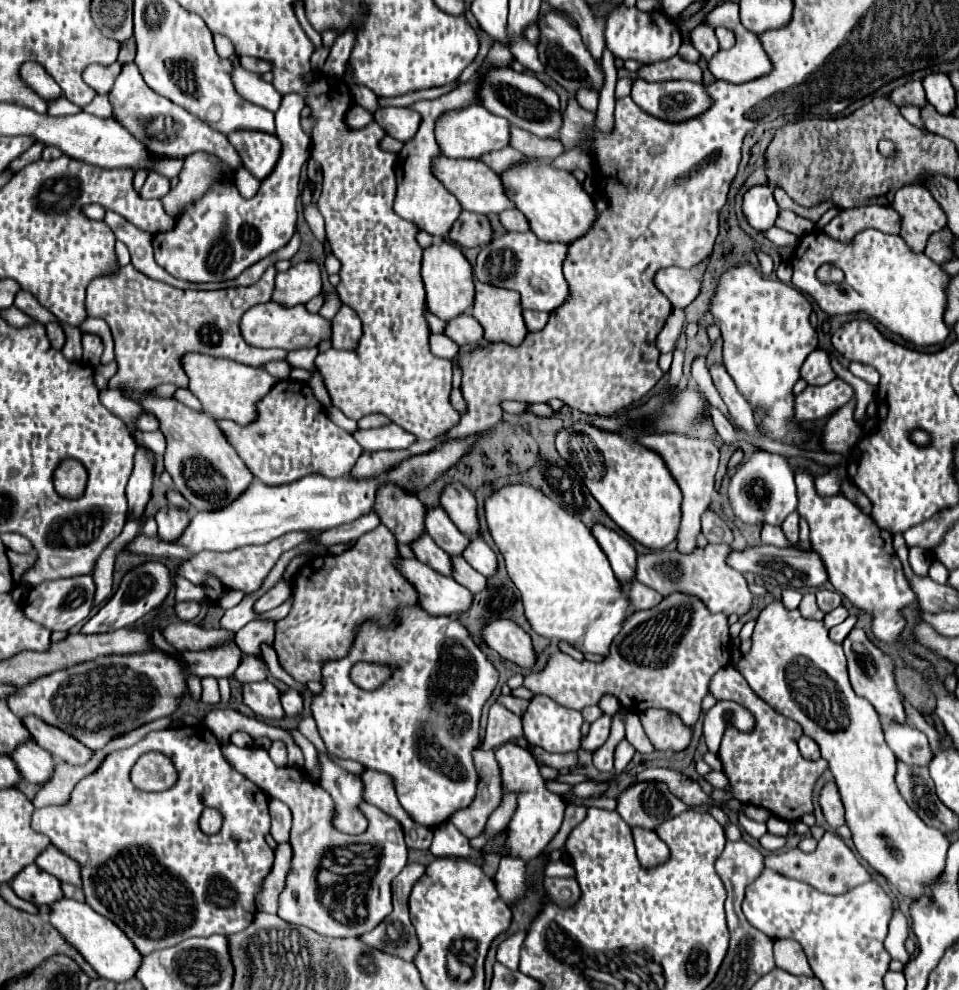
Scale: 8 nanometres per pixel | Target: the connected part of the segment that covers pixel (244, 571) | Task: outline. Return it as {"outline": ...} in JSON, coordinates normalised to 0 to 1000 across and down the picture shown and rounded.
{"outline":[[[303,537],[299,541],[291,541],[274,552],[253,552],[241,558],[208,558],[205,562],[201,562],[199,566],[195,566],[193,570],[189,570],[185,574],[185,578],[189,582],[193,582],[197,588],[201,590],[212,590],[214,580],[224,580],[226,584],[230,584],[230,588],[239,594],[239,596],[253,596],[255,600],[270,596],[274,584],[283,578],[283,574],[287,572],[287,568],[291,566],[291,562],[303,554],[308,554],[312,547],[320,545],[324,539],[322,537]]]}

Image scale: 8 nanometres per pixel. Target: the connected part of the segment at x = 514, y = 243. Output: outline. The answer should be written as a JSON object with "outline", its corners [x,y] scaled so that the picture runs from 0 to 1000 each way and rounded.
{"outline":[[[529,234],[502,251],[497,259],[495,279],[506,287],[539,293],[543,297],[543,309],[552,313],[577,315],[589,307],[595,297],[593,287],[587,279],[587,265],[591,263],[591,248],[562,242],[556,234]]]}

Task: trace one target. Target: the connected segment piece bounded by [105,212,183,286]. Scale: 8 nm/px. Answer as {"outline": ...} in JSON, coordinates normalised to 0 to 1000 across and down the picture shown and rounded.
{"outline":[[[120,214],[109,216],[109,226],[118,232],[120,240],[135,251],[137,267],[141,267],[141,271],[145,271],[149,277],[153,277],[160,283],[168,283],[168,285],[178,287],[178,289],[191,287],[191,283],[182,283],[176,275],[170,275],[170,271],[166,271],[162,267],[155,234],[145,232],[143,228],[139,228],[137,224],[132,224],[128,218],[124,218]]]}

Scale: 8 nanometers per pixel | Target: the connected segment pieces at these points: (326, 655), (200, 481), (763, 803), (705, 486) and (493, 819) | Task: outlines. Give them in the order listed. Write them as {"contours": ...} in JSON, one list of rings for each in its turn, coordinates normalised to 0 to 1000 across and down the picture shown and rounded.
{"contours":[[[[397,529],[379,539],[362,558],[351,562],[326,562],[316,570],[303,592],[303,618],[287,628],[285,648],[293,673],[310,689],[337,689],[337,671],[362,663],[370,648],[372,634],[381,628],[393,628],[399,634],[408,634],[416,614],[437,612],[437,600],[414,576],[414,566],[418,566],[414,545],[410,537]]],[[[139,396],[132,400],[147,404],[151,414],[166,422],[168,434],[174,442],[172,475],[180,481],[182,493],[193,501],[193,505],[197,505],[203,515],[222,517],[235,513],[247,505],[264,487],[266,481],[258,469],[253,469],[245,453],[241,453],[241,446],[237,440],[233,440],[230,432],[220,420],[203,416],[180,402],[162,402],[155,396]]],[[[752,675],[741,691],[741,701],[748,707],[766,707],[781,715],[789,727],[787,737],[783,741],[769,739],[766,743],[754,743],[750,766],[754,770],[754,780],[758,782],[762,790],[762,802],[754,802],[752,798],[743,798],[743,806],[748,808],[771,808],[773,812],[785,812],[802,818],[814,828],[827,830],[833,828],[839,820],[848,820],[846,812],[846,798],[850,788],[856,784],[856,780],[862,776],[860,768],[844,770],[835,764],[831,756],[831,747],[837,741],[835,733],[808,719],[800,709],[796,709],[791,703],[785,701],[779,687],[766,677],[766,675]]],[[[691,436],[691,438],[675,438],[668,440],[666,446],[679,455],[683,455],[685,459],[691,461],[691,465],[696,467],[696,473],[700,475],[702,483],[706,485],[710,497],[712,497],[712,525],[710,525],[710,535],[708,535],[708,556],[710,558],[721,558],[725,554],[725,541],[731,535],[731,519],[737,515],[743,495],[746,495],[746,477],[748,477],[748,469],[750,469],[750,453],[739,446],[739,444],[725,444],[723,440],[712,440],[706,436]]],[[[532,801],[525,805],[520,815],[511,823],[506,840],[502,844],[490,848],[490,853],[495,859],[502,859],[516,842],[529,835],[538,818],[539,805],[538,801]]]]}

